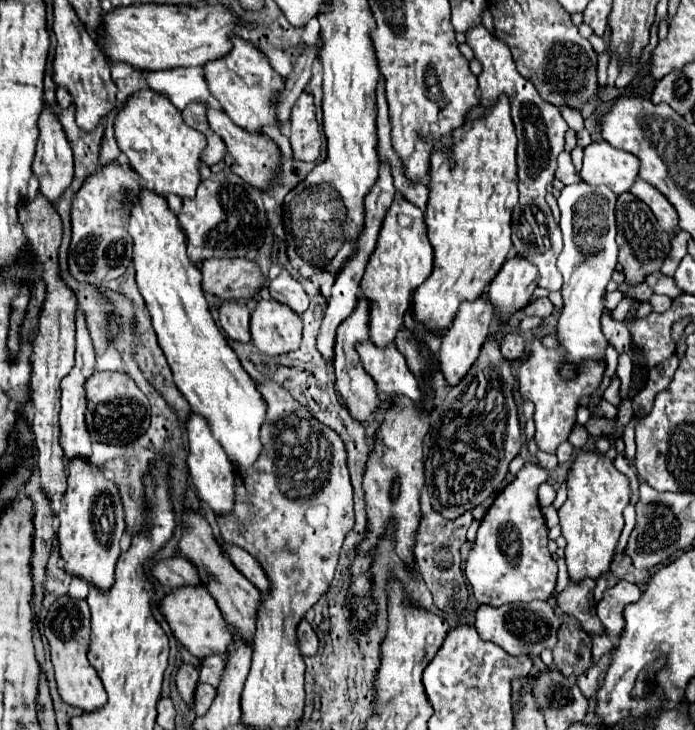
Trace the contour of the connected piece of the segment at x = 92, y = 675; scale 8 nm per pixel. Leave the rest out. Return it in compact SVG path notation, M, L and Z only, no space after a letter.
M63 595L57 603L51 605L47 617L45 617L45 637L51 645L51 661L55 667L55 679L59 687L59 695L65 703L79 707L83 711L95 711L105 705L107 695L101 685L101 679L97 671L87 661L89 641L91 641L91 617L87 601L75 601L69 595Z

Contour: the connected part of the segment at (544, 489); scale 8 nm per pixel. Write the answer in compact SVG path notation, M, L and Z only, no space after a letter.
M541 483L539 487L539 503L541 507L547 507L555 501L555 489L549 485L549 483Z

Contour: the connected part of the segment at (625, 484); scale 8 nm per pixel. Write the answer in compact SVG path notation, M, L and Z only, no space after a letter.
M579 453L575 463L571 465L567 489L569 495L559 509L559 523L563 529L563 537L567 539L565 561L569 579L573 583L583 581L585 577L599 579L609 571L615 547L625 527L623 509L629 505L629 481L613 467L611 459L603 459L595 453Z

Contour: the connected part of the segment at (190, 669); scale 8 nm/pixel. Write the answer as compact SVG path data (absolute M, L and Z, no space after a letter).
M183 663L183 665L179 667L177 677L175 677L177 689L179 689L183 701L189 705L189 709L193 709L193 703L195 703L195 687L197 687L197 683L199 683L199 675L197 675L197 673L199 673L199 671L197 671L193 665Z

